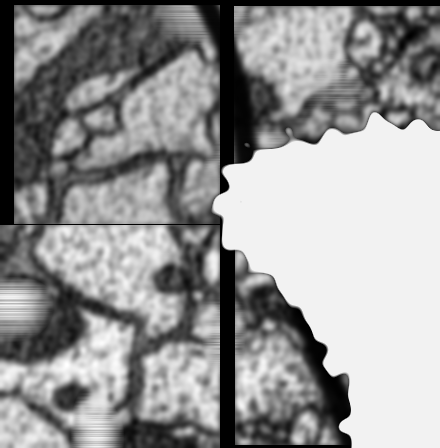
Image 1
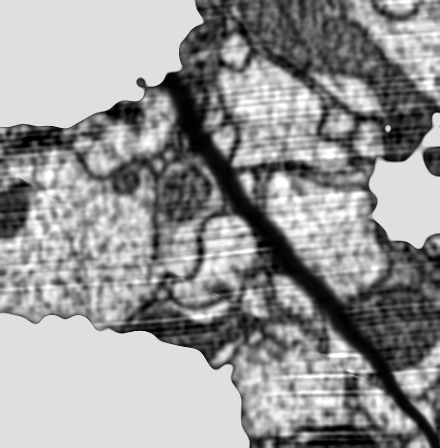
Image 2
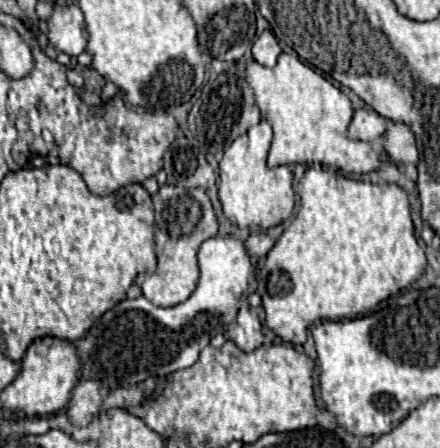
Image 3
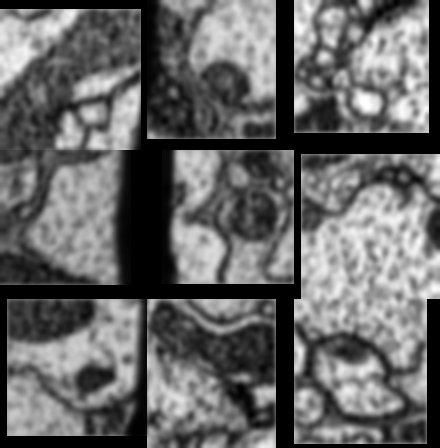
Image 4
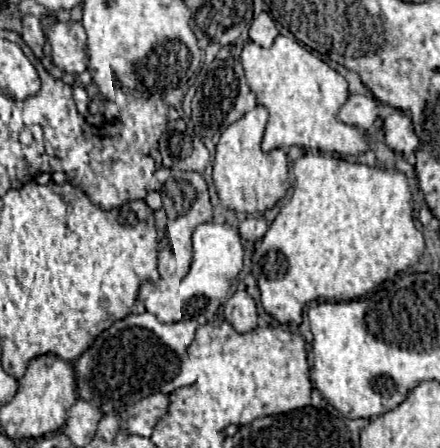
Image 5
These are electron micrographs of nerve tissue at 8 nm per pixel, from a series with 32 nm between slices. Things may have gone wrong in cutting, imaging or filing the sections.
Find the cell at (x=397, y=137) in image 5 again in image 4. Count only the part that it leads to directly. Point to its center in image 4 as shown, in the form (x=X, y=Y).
(x=70, y=132)

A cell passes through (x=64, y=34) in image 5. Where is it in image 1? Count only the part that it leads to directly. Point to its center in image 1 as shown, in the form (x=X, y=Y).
(x=365, y=41)

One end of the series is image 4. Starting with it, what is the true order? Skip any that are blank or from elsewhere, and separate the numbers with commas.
4, 1, 2, 3, 5

